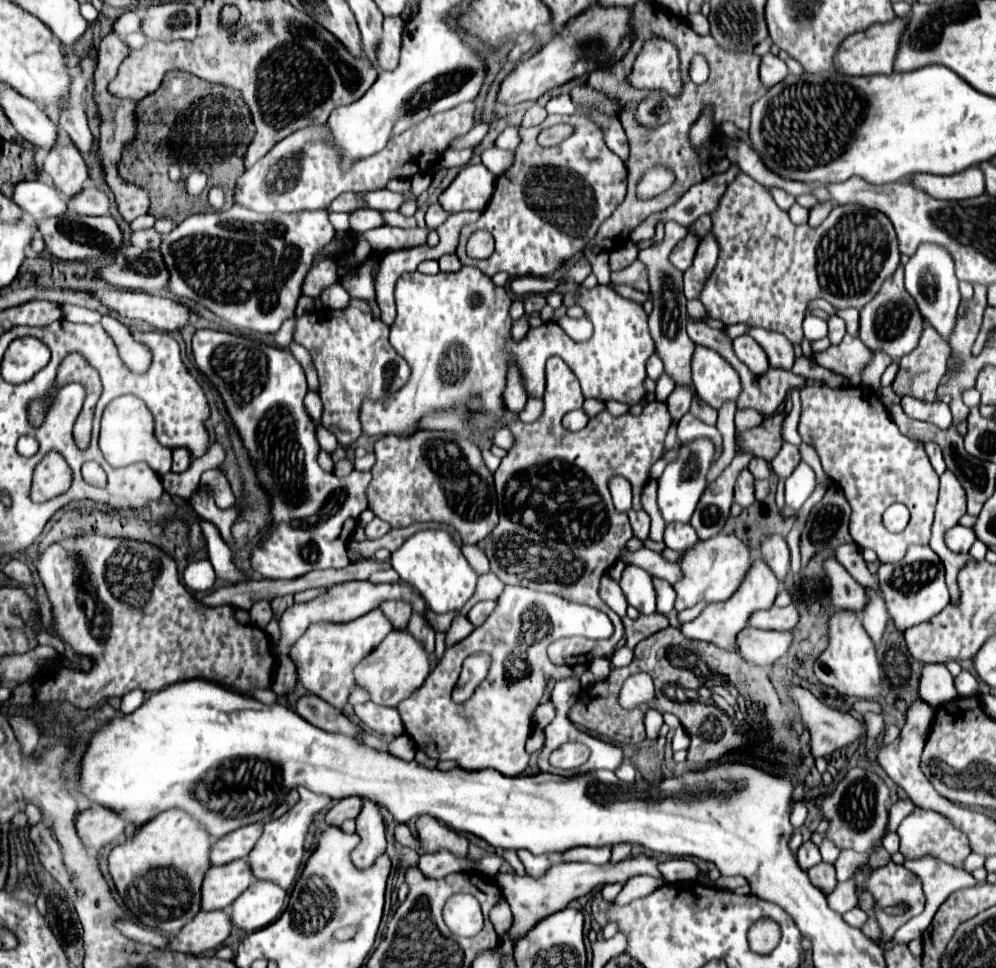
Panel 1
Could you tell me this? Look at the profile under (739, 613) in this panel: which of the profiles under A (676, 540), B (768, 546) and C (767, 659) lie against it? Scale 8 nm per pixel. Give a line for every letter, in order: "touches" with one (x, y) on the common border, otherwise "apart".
A: apart
B: touches (768, 566)
C: touches (736, 636)

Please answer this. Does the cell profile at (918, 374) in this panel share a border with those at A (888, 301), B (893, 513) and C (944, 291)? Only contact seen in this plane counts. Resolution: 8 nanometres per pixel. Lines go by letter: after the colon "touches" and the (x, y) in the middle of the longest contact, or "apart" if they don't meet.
A: touches (917, 345)
B: apart
C: touches (936, 330)

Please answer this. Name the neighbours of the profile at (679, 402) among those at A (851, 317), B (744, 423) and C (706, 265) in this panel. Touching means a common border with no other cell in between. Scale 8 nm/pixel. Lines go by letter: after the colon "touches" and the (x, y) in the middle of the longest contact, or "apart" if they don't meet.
A: apart
B: apart
C: apart

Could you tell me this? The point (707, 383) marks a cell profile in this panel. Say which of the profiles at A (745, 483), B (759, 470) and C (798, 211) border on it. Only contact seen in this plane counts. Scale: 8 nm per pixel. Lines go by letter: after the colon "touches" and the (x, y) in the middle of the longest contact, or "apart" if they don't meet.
A: apart
B: apart
C: apart

